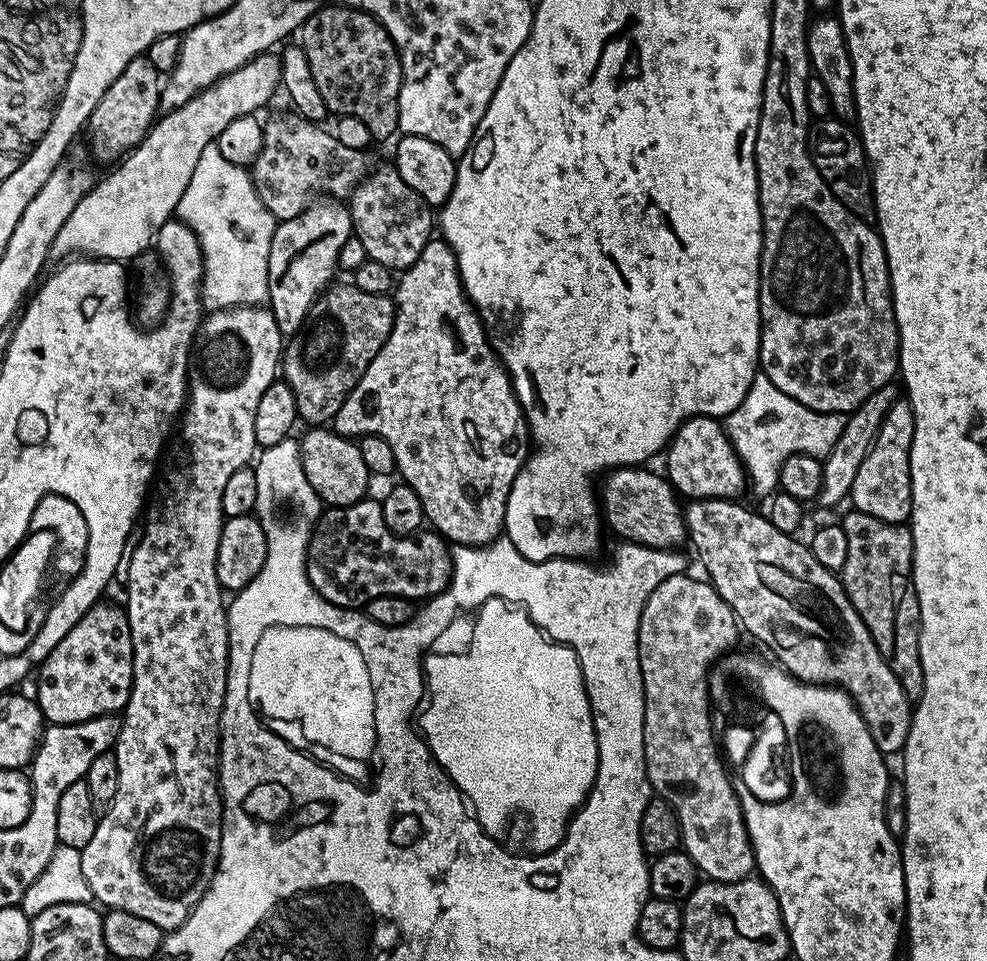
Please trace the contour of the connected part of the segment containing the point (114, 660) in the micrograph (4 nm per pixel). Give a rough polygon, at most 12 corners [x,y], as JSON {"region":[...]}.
{"region":[[97,602],[38,666],[48,724],[123,713],[121,605]]}

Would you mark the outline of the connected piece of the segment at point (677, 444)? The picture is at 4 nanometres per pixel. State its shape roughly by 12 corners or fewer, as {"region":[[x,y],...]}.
{"region":[[695,416],[668,443],[688,500],[736,500],[744,467],[725,425]]}

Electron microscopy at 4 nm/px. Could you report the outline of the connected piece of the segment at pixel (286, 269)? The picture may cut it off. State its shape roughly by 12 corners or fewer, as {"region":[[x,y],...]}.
{"region":[[320,198],[277,223],[267,307],[300,331],[354,236],[351,211]]}

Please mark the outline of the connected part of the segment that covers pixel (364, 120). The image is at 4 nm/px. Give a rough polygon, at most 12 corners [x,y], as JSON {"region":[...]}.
{"region":[[322,6],[298,47],[329,113],[400,132],[400,55],[371,12]]}

